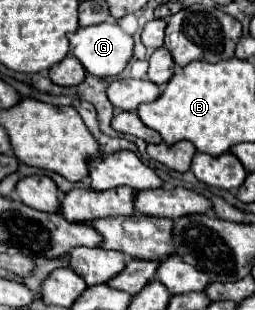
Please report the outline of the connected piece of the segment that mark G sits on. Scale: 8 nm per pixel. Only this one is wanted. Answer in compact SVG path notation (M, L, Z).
M117 23L79 27L69 41L71 53L97 77L117 77L133 55L133 39Z

